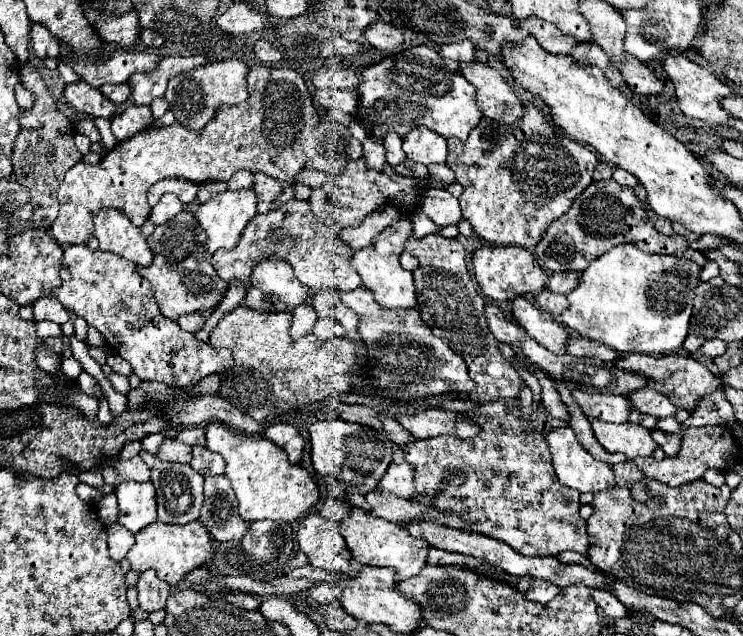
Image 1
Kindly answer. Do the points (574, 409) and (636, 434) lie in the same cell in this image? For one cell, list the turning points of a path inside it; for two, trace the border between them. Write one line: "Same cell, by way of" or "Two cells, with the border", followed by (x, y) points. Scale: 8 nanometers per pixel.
Two cells, with the border (591, 420), (594, 435), (600, 442), (600, 445), (606, 451), (610, 451), (610, 453), (624, 453), (628, 459)

